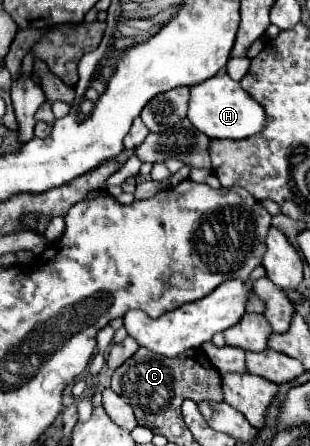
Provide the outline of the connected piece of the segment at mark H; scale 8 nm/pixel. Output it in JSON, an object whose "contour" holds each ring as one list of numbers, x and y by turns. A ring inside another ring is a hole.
{"contour":[[225,70,215,74,215,78,209,78,207,82,201,82,199,86,191,88,191,98,189,98,189,114,187,118,191,124,207,134,209,138,229,138,229,140,243,140,249,136,259,134,263,130,267,114,251,94,247,94,239,82,231,80]]}

